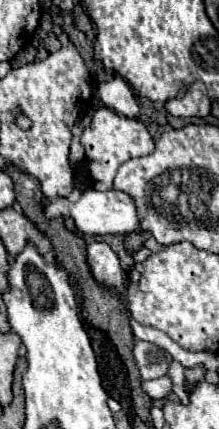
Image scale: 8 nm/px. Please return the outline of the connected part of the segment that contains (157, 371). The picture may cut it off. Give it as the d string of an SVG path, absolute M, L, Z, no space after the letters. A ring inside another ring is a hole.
M135 339L133 355L143 379L157 379L167 375L169 363L173 359L165 349L147 341L139 341L139 339Z

